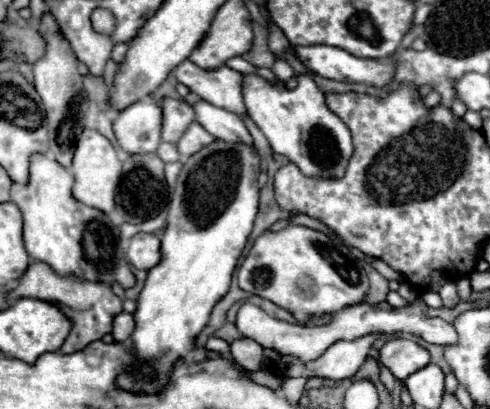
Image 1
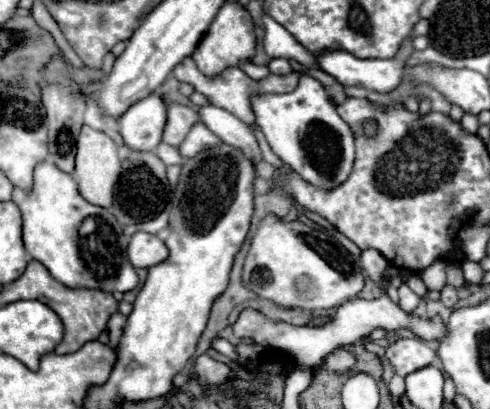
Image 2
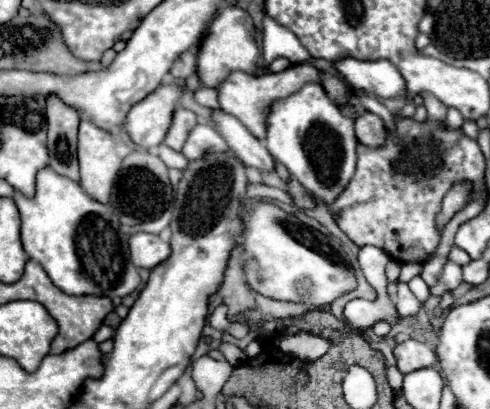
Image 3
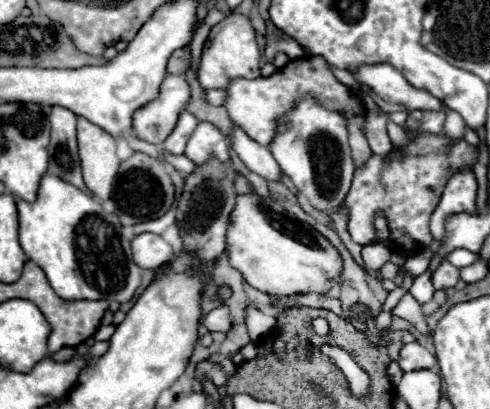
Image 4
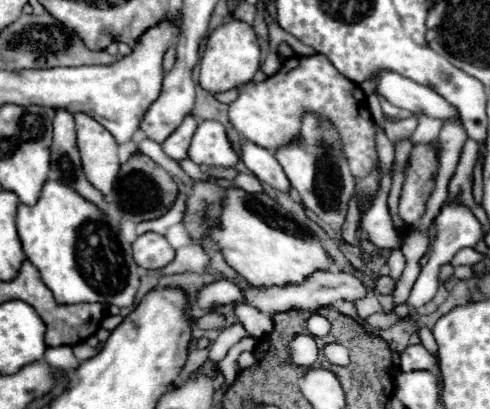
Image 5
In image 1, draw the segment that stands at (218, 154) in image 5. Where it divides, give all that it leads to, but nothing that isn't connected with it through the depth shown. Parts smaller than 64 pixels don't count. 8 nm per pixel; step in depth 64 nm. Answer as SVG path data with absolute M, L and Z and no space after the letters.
M192 122L190 128L184 132L184 136L180 138L180 142L178 142L176 146L178 146L178 152L180 152L184 158L188 158L188 156L196 154L198 150L202 150L204 146L212 144L214 140L216 140L216 138L214 138L210 132L206 132L198 122Z

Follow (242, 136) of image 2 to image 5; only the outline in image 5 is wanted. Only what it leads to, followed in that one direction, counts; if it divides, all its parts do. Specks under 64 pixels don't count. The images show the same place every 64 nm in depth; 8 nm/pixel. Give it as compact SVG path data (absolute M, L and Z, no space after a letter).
M242 142L242 162L250 168L254 176L258 176L262 182L272 186L278 192L290 192L290 182L276 160L274 152L260 148L252 142Z

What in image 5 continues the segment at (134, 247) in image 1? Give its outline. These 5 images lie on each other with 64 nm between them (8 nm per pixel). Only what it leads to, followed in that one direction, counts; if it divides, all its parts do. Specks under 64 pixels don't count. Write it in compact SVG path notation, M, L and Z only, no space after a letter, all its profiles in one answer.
M146 232L136 238L132 244L132 254L138 266L146 270L156 270L164 268L174 260L174 248L168 244L168 240L160 234Z

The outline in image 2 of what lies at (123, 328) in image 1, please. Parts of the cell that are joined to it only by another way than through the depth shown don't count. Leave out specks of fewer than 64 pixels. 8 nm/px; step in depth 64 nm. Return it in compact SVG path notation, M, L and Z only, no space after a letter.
M116 312L116 314L110 316L110 320L108 320L108 330L110 330L110 342L108 342L108 346L110 348L116 348L118 346L120 332L122 332L124 324L126 324L126 316L122 316L120 312Z

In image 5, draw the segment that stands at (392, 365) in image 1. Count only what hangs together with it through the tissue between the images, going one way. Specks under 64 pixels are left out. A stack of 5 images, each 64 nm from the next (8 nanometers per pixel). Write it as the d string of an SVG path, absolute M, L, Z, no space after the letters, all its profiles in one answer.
M408 346L402 352L402 362L400 362L400 370L402 372L414 372L414 370L434 370L436 360L432 358L432 354L422 346Z

